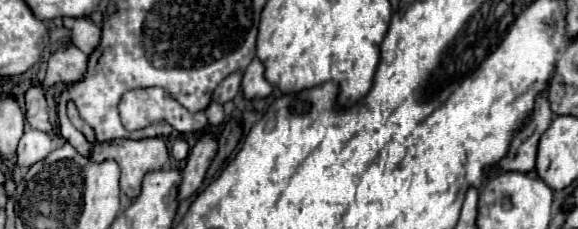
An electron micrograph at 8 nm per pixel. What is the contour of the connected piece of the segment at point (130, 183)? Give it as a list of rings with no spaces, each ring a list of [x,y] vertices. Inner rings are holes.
[[[74,103],[68,105],[68,117],[70,117],[70,121],[74,123],[74,127],[76,127],[78,131],[82,131],[84,137],[88,139],[88,143],[94,147],[92,153],[90,153],[90,159],[92,159],[92,161],[114,159],[114,161],[120,165],[120,189],[122,189],[130,199],[136,199],[136,197],[140,195],[142,177],[144,177],[148,171],[162,169],[162,167],[166,165],[166,161],[168,161],[168,149],[166,149],[166,143],[164,143],[160,137],[148,137],[148,139],[140,139],[140,141],[134,141],[134,139],[118,139],[118,141],[98,143],[94,131],[82,121],[82,117],[78,115]]]

